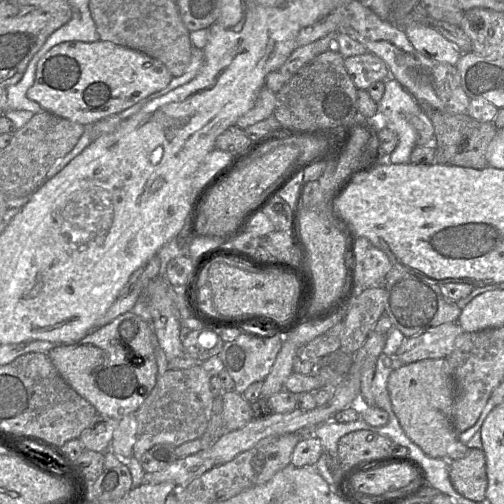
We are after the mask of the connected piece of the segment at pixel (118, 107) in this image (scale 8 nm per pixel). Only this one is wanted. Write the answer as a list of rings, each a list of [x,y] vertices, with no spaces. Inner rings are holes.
[[[103,40],[89,43],[67,41],[55,45],[40,57],[35,80],[27,91],[27,97],[39,103],[43,110],[83,126],[89,126],[105,117],[141,105],[147,99],[165,94],[165,89],[172,78],[172,74],[162,62],[140,51]]]

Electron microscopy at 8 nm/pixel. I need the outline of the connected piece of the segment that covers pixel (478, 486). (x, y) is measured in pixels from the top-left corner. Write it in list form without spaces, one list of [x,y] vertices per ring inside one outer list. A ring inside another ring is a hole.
[[[469,449],[465,457],[449,461],[449,477],[454,489],[474,502],[486,498],[487,474],[485,454],[479,449]]]

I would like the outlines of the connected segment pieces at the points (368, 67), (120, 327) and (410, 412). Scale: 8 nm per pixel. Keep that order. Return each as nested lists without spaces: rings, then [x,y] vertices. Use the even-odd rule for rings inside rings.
[[[371,52],[346,57],[344,64],[354,84],[361,90],[367,91],[372,84],[390,76],[386,63]]]
[[[132,311],[119,315],[110,323],[90,331],[79,343],[56,345],[48,356],[66,383],[92,404],[99,414],[116,420],[134,413],[156,385],[158,367],[155,358],[158,345],[152,326]]]
[[[425,359],[402,364],[390,374],[387,388],[392,409],[405,434],[425,454],[447,459],[449,446],[457,440],[452,423],[455,385],[447,359]]]

